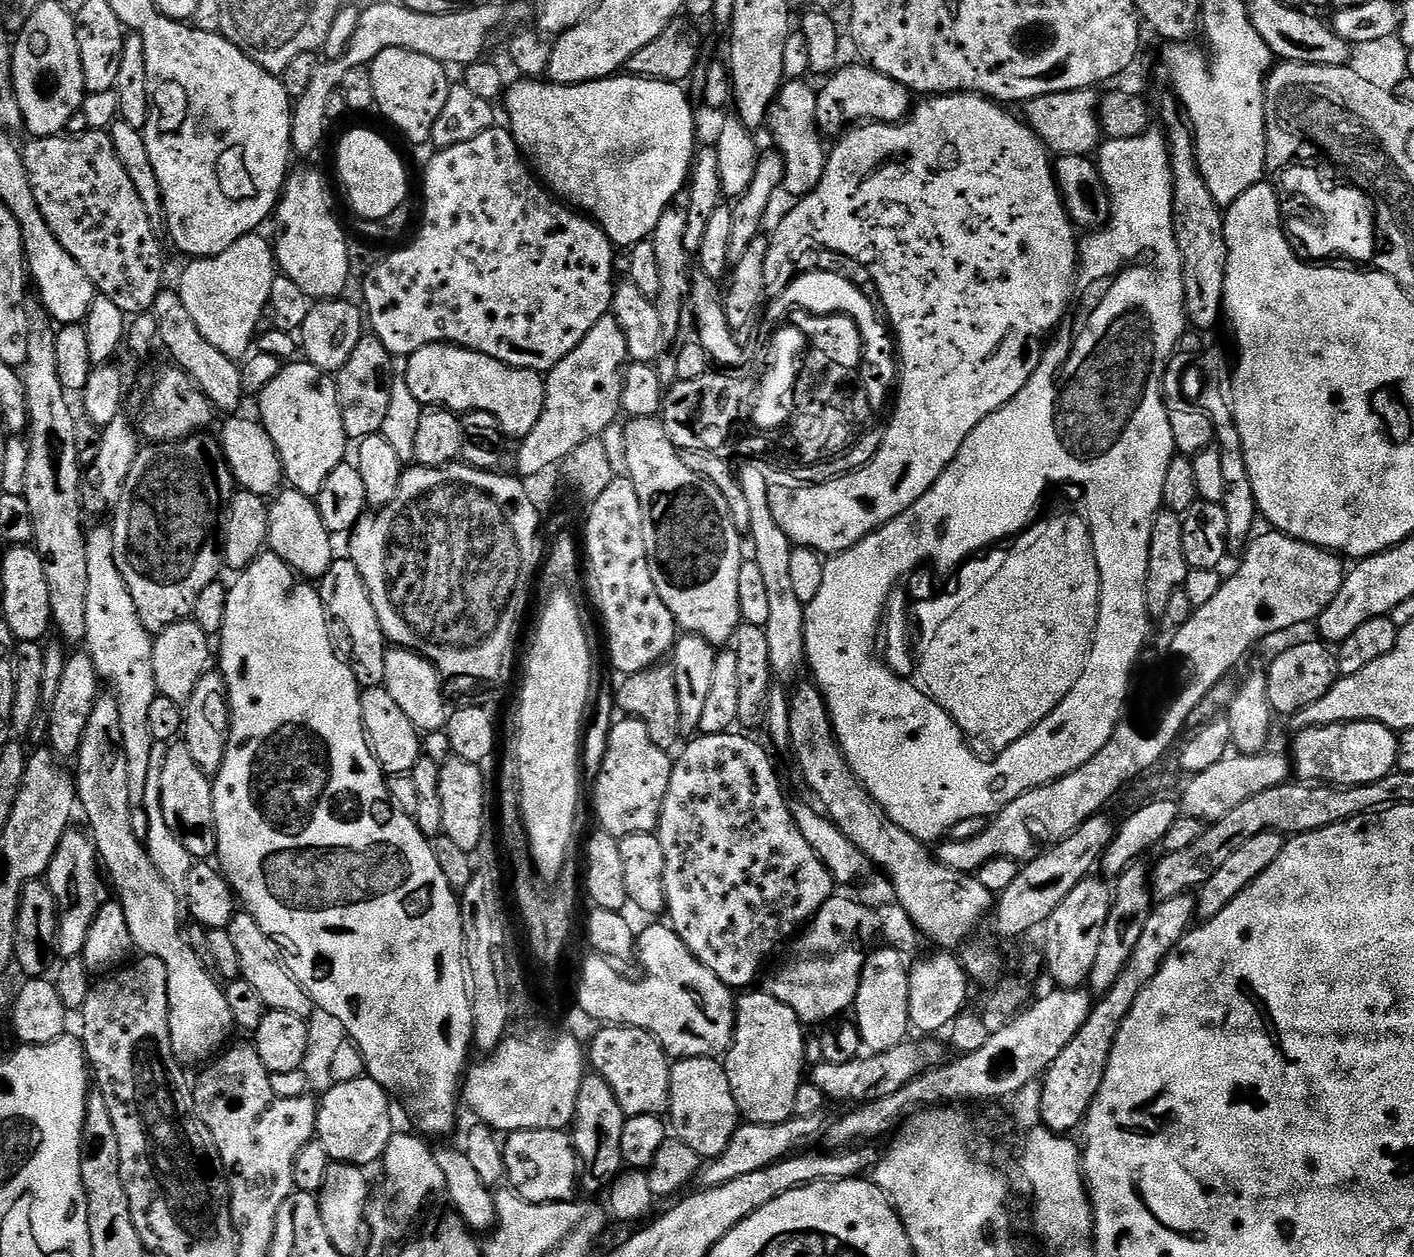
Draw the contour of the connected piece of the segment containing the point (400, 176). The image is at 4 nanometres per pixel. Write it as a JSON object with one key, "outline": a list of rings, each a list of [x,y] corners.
{"outline":[[[356,128],[341,138],[340,149],[336,152],[336,172],[348,195],[349,206],[360,215],[361,221],[386,218],[386,214],[398,210],[398,206],[409,199],[408,172],[399,154],[392,149],[390,141],[368,128]]]}

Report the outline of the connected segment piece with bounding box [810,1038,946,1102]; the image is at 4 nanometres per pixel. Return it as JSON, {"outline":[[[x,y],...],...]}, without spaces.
{"outline":[[[928,1038],[925,1044],[905,1042],[894,1046],[888,1052],[874,1052],[861,1054],[850,1062],[817,1062],[811,1065],[810,1082],[822,1090],[822,1094],[829,1100],[856,1100],[855,1102],[871,1102],[878,1098],[886,1098],[911,1080],[916,1079],[925,1069],[936,1068],[945,1063],[944,1048],[939,1039]]]}

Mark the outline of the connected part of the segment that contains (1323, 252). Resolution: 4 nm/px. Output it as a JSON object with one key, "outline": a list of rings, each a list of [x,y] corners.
{"outline":[[[1309,144],[1301,145],[1289,160],[1268,164],[1266,172],[1280,198],[1280,214],[1286,225],[1287,235],[1293,241],[1301,240],[1304,243],[1309,261],[1327,262],[1332,266],[1359,266],[1364,270],[1379,269],[1384,247],[1380,239],[1380,216],[1374,216],[1377,199],[1371,188],[1355,177],[1345,163],[1341,163],[1340,159],[1332,159],[1329,152],[1318,150]]]}

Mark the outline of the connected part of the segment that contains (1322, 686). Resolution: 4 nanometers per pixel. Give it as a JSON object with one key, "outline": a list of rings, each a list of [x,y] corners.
{"outline":[[[1313,638],[1305,644],[1296,644],[1285,652],[1280,652],[1272,660],[1272,665],[1267,665],[1268,697],[1273,713],[1290,718],[1298,710],[1306,710],[1313,702],[1318,702],[1326,690],[1335,686],[1340,679],[1340,667],[1336,661],[1336,652],[1327,643]]]}

